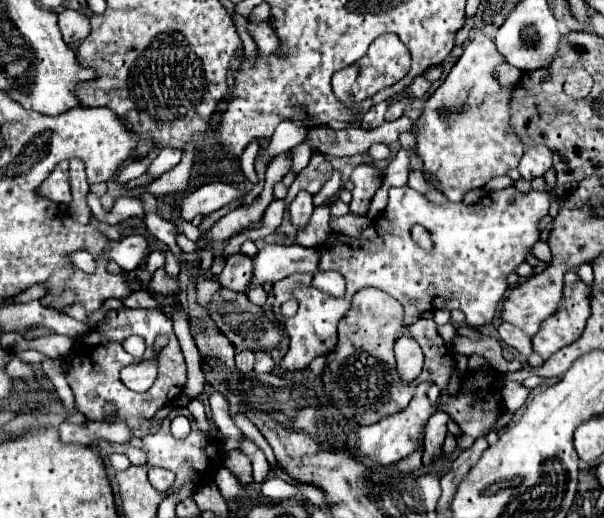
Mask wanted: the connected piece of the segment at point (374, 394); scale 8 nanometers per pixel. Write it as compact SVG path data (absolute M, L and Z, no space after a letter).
M364 287L352 297L352 307L338 325L338 345L328 355L328 367L322 373L326 395L346 419L360 425L372 425L384 415L404 411L410 403L420 379L404 385L396 375L392 347L396 343L396 335L402 331L402 307L388 293L376 287Z

